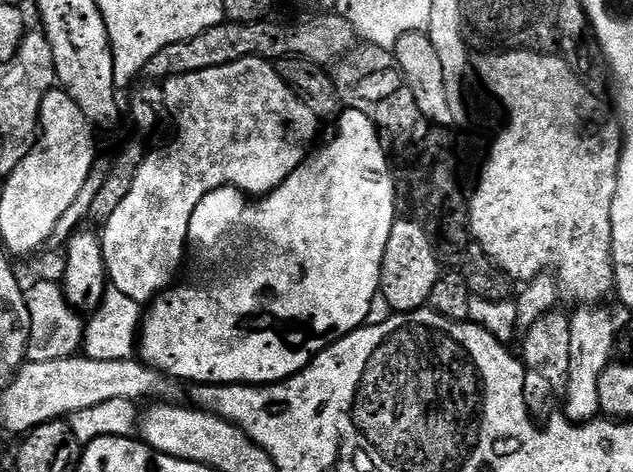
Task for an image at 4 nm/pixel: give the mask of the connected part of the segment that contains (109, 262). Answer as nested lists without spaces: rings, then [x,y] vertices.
[[[247,58],[246,60],[238,60],[234,64],[226,64],[222,68],[206,68],[189,74],[174,75],[163,83],[162,89],[164,92],[164,109],[167,117],[169,119],[172,117],[176,136],[161,150],[156,150],[153,154],[152,151],[145,153],[144,163],[136,169],[136,175],[132,183],[128,185],[126,196],[120,201],[118,208],[114,208],[114,216],[110,216],[108,221],[103,223],[100,239],[100,247],[104,253],[104,269],[111,289],[122,292],[126,296],[130,296],[130,300],[141,304],[151,303],[153,299],[173,285],[172,277],[179,272],[180,265],[184,262],[184,254],[186,256],[190,216],[194,212],[194,208],[198,208],[202,196],[206,196],[211,190],[217,190],[223,186],[233,186],[235,190],[240,190],[249,196],[268,194],[274,187],[281,186],[308,157],[313,149],[312,141],[316,138],[316,125],[318,125],[317,116],[308,106],[307,101],[301,98],[296,91],[289,90],[288,83],[280,75],[279,69],[271,61],[262,58]]]

